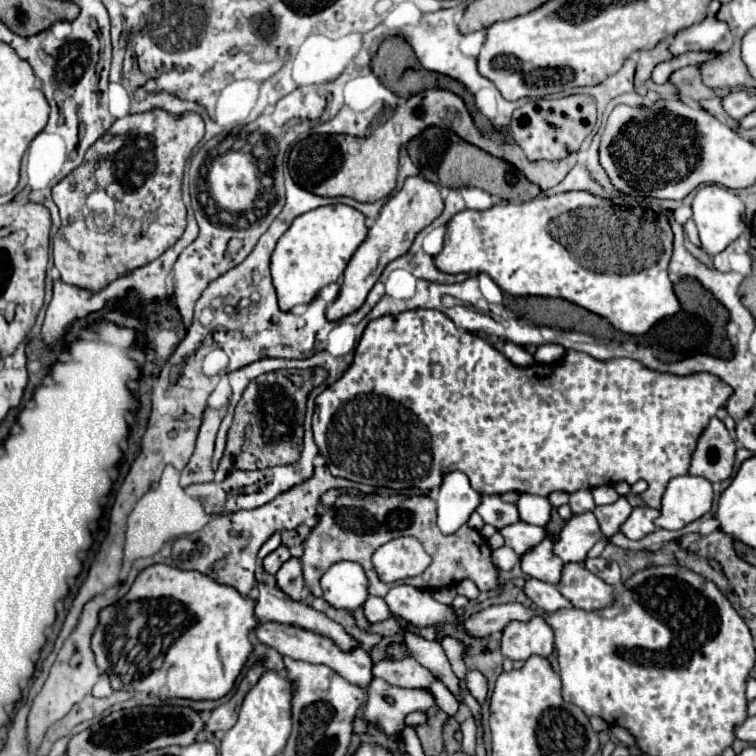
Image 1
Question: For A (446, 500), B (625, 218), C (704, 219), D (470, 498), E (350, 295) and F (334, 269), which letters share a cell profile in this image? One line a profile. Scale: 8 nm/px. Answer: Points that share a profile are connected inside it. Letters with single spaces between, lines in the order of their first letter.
A D
B
C
E
F

